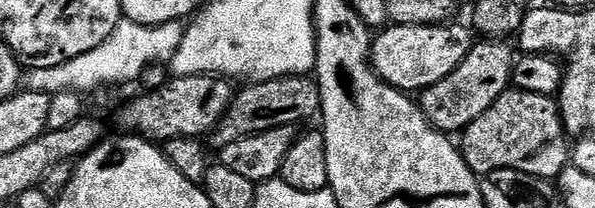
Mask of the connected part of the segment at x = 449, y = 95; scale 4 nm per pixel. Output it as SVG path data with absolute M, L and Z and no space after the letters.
M502 40L475 41L471 45L466 59L453 72L448 76L444 76L444 80L440 80L436 84L429 86L428 89L421 91L416 105L435 130L461 132L465 130L468 124L472 124L472 120L476 120L476 116L484 116L484 112L488 112L488 108L492 104L496 104L498 97L510 86L510 72L514 67L516 57L515 51L513 49L510 51L506 45L507 43Z

